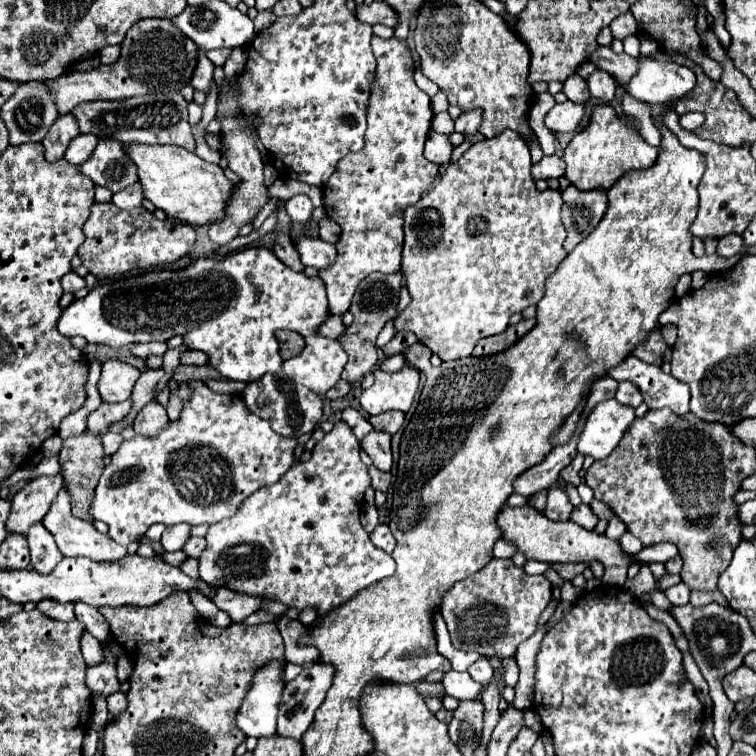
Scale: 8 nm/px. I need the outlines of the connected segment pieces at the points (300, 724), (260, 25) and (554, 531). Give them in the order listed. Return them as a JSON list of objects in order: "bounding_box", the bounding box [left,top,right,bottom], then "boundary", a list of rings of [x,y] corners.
[{"bounding_box":[277,662,335,740],"boundary":[[[313,662],[303,666],[301,674],[285,684],[283,690],[283,698],[279,704],[279,724],[277,724],[277,734],[279,736],[287,736],[287,738],[297,738],[301,740],[303,732],[309,728],[315,710],[319,708],[319,704],[323,704],[325,696],[327,696],[327,688],[331,688],[331,680],[333,680],[335,668],[331,668],[329,664],[323,662]]]},{"bounding_box":[255,10,275,32],"boundary":[[[263,10],[257,14],[255,18],[255,32],[261,32],[265,26],[271,26],[275,22],[275,14],[273,10]]]},{"bounding_box":[497,506,633,586],"boundary":[[[505,506],[501,508],[497,516],[499,530],[503,532],[503,540],[511,542],[517,552],[525,554],[527,560],[545,560],[545,562],[591,562],[599,560],[605,564],[605,576],[603,582],[607,586],[623,586],[627,580],[627,568],[633,562],[627,552],[621,548],[619,542],[607,538],[605,534],[589,532],[581,528],[575,522],[553,522],[545,518],[541,512],[535,512],[531,506],[521,506],[521,508],[511,508]]]}]

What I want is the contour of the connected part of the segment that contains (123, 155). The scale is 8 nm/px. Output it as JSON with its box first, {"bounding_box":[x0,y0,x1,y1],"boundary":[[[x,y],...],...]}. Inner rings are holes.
{"bounding_box":[79,140,137,192],"boundary":[[[99,140],[93,156],[79,166],[79,172],[111,192],[137,182],[137,168],[131,164],[125,146],[117,140]]]}

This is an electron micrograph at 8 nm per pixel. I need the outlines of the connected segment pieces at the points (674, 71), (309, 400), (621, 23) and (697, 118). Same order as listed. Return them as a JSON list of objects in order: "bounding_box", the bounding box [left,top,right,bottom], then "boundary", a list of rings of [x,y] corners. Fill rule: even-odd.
[{"bounding_box":[625,56,695,104],"boundary":[[[639,56],[639,72],[625,84],[625,92],[639,102],[667,104],[683,98],[695,86],[695,74],[675,62]]]},{"bounding_box":[241,374,323,438],"boundary":[[[267,374],[267,376],[263,376],[255,382],[249,382],[245,386],[241,398],[253,414],[267,420],[277,434],[287,436],[287,438],[299,438],[303,434],[313,432],[315,426],[319,424],[321,416],[323,416],[321,398],[315,392],[307,390],[301,384],[295,384],[295,382],[287,380],[281,374]]]},{"bounding_box":[609,11,638,40],"boundary":[[[630,11],[618,16],[609,27],[613,37],[619,40],[623,40],[623,38],[626,38],[627,36],[634,35],[638,31],[637,21]]]},{"bounding_box":[679,114,703,130],"boundary":[[[683,114],[681,118],[679,118],[679,124],[685,128],[685,130],[695,130],[695,128],[699,128],[701,124],[703,124],[703,114]]]}]

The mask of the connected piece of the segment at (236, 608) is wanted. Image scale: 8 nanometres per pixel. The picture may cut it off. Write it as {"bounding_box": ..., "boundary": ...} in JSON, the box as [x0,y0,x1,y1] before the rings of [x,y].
{"bounding_box":[211,588,265,622],"boundary":[[[217,588],[215,590],[215,596],[211,596],[211,602],[227,612],[231,616],[233,622],[243,622],[249,614],[257,612],[259,606],[265,602],[261,598],[253,598],[253,596],[247,596],[247,594],[239,594],[239,592],[233,592],[229,588]]]}

